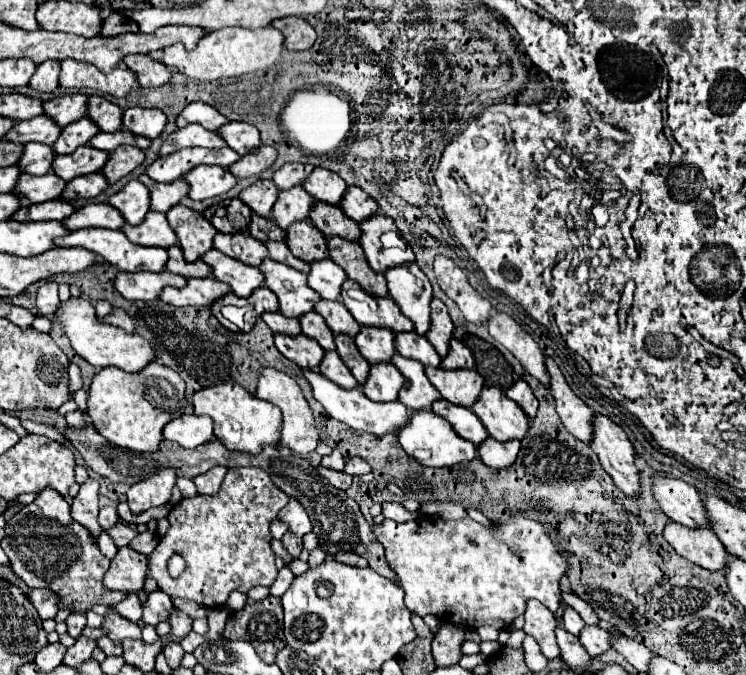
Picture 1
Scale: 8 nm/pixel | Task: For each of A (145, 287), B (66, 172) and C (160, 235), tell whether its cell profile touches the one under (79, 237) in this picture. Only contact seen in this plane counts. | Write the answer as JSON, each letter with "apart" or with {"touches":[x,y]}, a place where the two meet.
{"A":{"touches":[142,270]},"B":"apart","C":{"touches":[140,244]}}

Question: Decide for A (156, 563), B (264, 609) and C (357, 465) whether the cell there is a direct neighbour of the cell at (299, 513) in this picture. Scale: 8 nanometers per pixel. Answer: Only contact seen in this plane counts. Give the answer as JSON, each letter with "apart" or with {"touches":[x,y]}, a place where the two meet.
{"A":{"touches":[282,508]},"B":"apart","C":"apart"}

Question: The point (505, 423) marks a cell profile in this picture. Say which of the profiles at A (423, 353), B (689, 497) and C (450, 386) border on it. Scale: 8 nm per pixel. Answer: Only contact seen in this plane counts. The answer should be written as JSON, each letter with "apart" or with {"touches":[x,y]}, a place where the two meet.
{"A":"apart","B":"apart","C":{"touches":[476,397]}}

